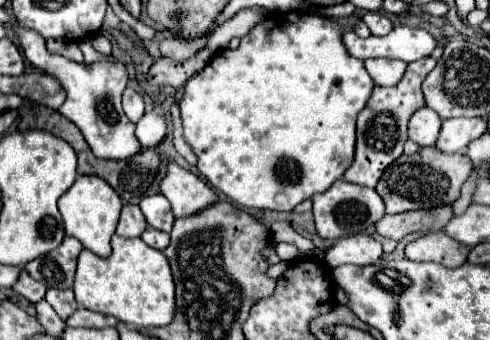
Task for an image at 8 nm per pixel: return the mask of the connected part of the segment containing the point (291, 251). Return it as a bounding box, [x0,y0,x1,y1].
[277,242,299,260]

